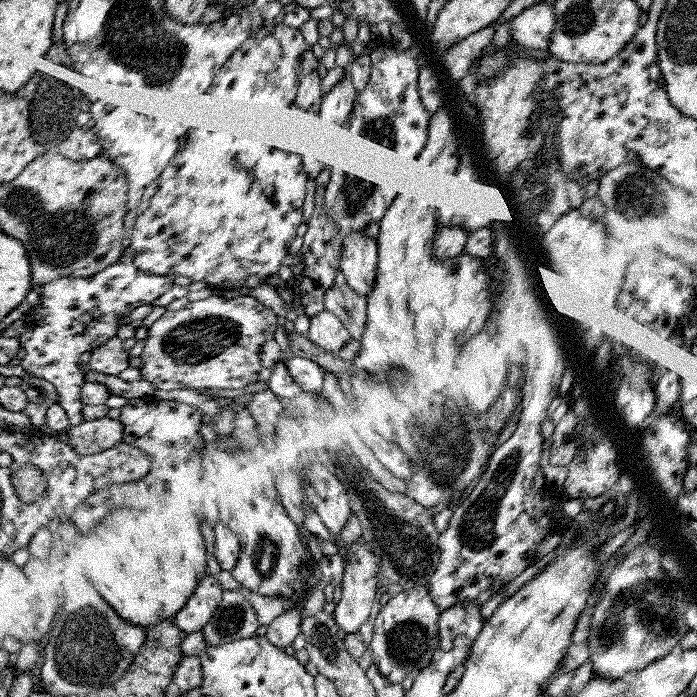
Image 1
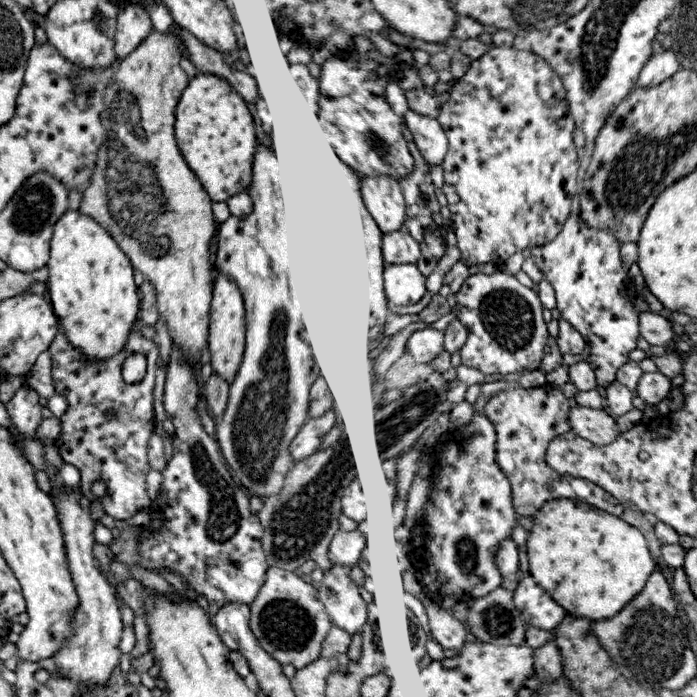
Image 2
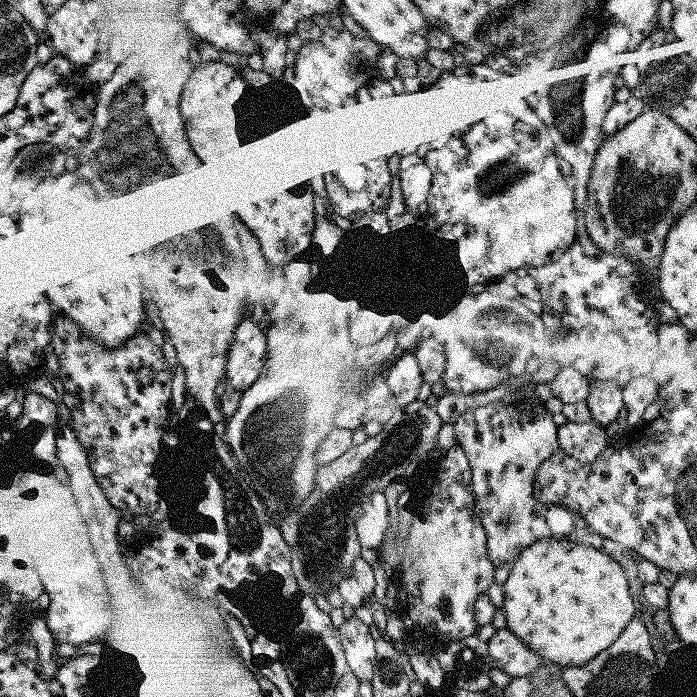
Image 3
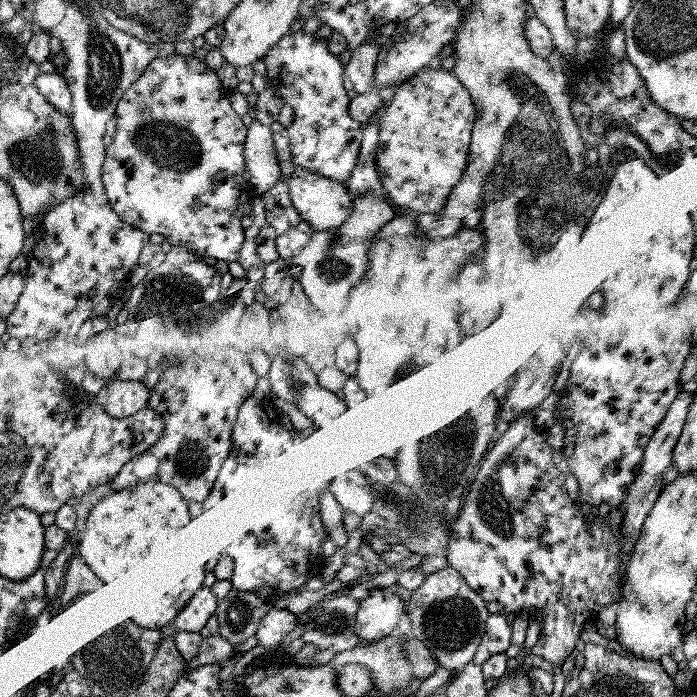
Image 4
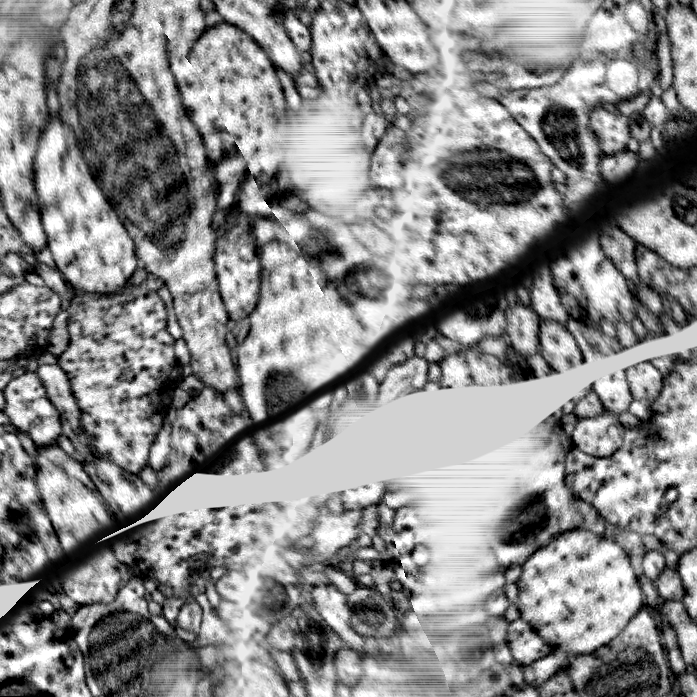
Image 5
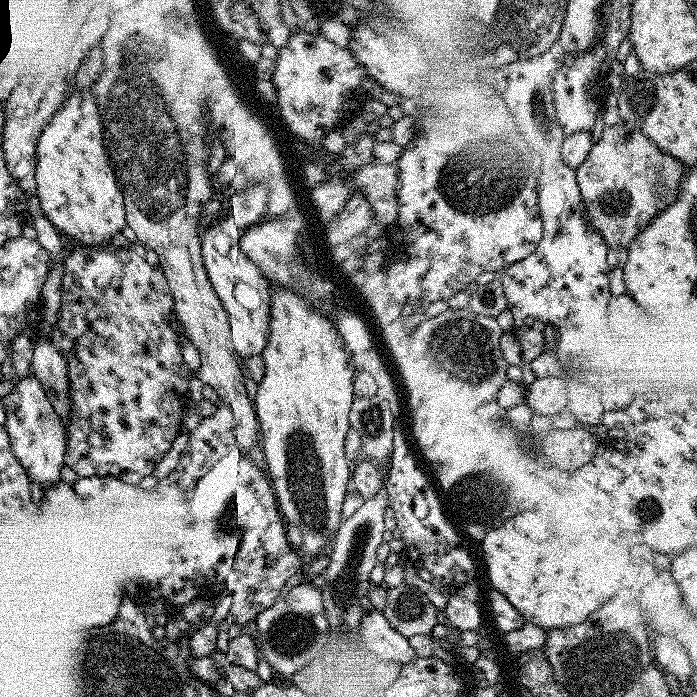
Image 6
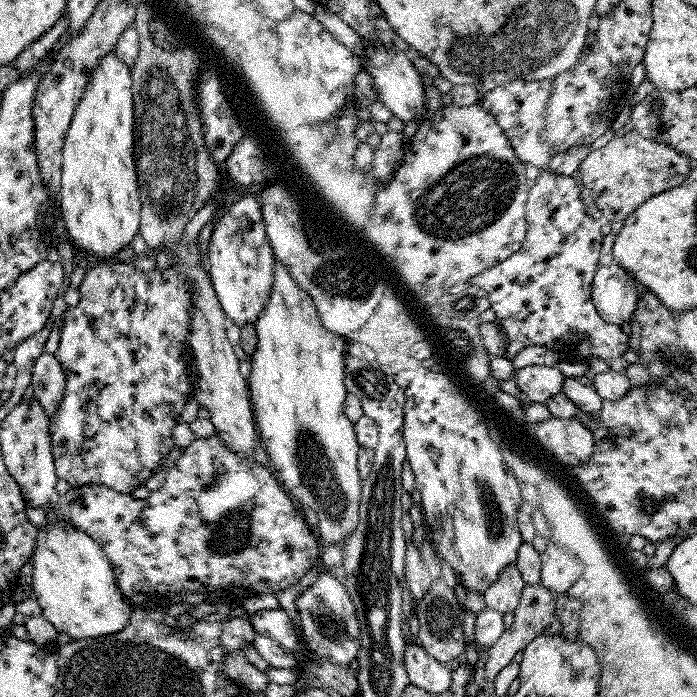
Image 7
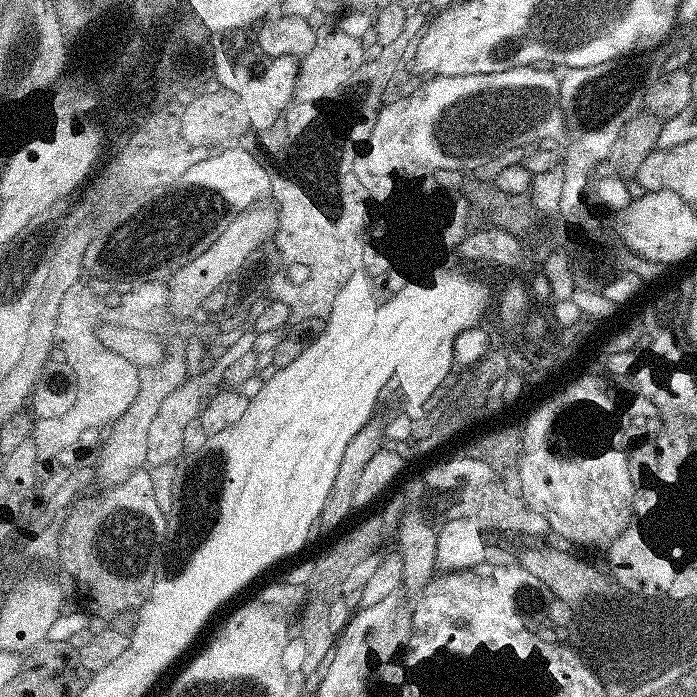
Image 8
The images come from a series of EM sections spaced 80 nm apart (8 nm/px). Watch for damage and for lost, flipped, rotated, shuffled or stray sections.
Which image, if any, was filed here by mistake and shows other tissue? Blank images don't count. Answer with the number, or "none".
8

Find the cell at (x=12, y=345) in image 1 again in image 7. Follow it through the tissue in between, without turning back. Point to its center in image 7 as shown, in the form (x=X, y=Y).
(x=615, y=298)

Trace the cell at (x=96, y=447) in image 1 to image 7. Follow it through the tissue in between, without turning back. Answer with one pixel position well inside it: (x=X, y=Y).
(x=567, y=440)

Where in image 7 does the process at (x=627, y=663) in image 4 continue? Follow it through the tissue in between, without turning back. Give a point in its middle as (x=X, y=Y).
(x=137, y=689)

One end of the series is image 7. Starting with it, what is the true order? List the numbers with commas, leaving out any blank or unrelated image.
7, 6, 5, 4, 3, 2, 1

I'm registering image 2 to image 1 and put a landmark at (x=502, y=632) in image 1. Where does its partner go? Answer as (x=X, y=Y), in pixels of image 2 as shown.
(x=196, y=626)

